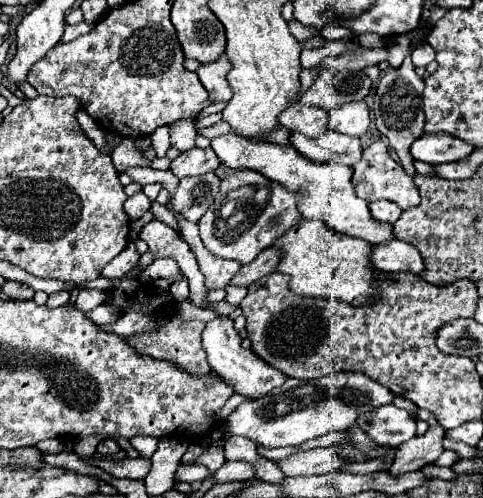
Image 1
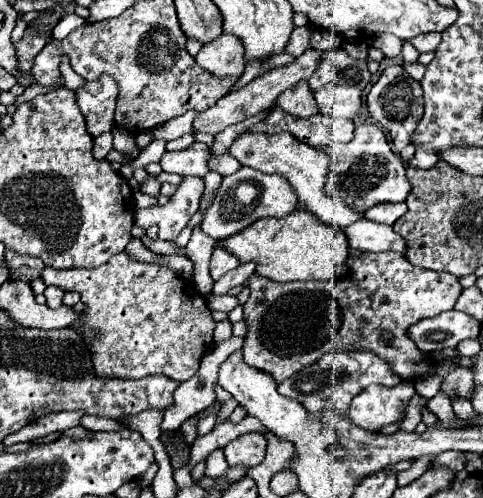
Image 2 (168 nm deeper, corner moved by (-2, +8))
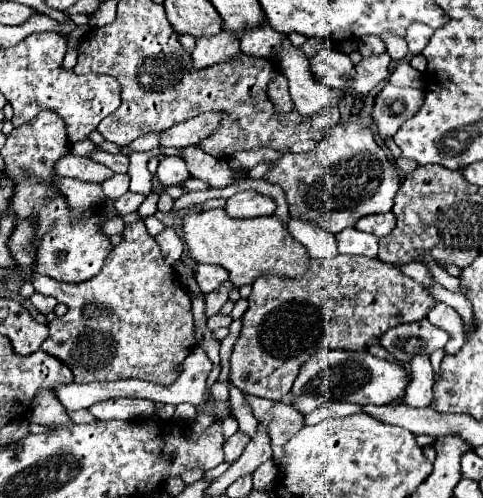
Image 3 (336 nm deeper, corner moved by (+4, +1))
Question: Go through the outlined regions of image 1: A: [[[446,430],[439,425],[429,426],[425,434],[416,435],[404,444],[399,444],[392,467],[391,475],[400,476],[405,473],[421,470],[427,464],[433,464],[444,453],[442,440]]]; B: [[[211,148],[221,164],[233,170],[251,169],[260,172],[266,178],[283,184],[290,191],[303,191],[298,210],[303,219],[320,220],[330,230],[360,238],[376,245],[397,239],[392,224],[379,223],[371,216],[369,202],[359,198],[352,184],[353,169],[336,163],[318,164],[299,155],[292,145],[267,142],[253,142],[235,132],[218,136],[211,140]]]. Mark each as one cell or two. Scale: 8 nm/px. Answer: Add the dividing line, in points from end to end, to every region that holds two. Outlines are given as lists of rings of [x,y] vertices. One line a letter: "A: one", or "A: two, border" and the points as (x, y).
A: one
B: one

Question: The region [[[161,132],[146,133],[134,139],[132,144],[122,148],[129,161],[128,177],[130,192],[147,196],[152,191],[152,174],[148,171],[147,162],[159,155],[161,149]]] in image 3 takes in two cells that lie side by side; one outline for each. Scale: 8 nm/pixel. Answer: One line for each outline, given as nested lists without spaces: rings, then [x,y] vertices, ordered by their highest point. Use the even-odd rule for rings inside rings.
[[[154,131],[146,133],[146,135],[142,135],[134,139],[134,142],[132,142],[132,144],[128,144],[126,148],[122,148],[121,152],[128,154],[136,151],[159,151],[161,149],[160,142],[161,132]]]
[[[136,151],[126,154],[129,161],[128,177],[130,192],[147,196],[152,191],[152,174],[148,171],[147,162],[159,155],[159,151]]]

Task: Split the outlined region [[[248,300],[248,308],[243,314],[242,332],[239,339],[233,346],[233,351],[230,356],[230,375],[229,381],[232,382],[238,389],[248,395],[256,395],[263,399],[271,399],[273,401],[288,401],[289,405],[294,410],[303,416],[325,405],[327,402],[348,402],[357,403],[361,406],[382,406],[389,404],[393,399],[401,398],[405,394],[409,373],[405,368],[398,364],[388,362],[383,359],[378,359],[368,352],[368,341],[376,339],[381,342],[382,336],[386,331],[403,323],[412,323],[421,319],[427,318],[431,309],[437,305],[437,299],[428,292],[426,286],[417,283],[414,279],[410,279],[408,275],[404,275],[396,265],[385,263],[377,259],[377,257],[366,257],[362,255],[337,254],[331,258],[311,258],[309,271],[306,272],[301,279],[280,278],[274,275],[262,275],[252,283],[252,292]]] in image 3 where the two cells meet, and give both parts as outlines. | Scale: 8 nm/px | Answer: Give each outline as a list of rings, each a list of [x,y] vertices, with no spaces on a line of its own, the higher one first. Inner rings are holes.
[[[348,254],[311,258],[309,271],[301,279],[262,275],[252,283],[252,292],[247,300],[242,332],[230,356],[229,381],[244,394],[273,401],[287,399],[300,367],[315,353],[326,349],[368,352],[368,341],[376,339],[381,342],[382,336],[392,327],[427,318],[438,302],[426,286],[404,275],[396,265],[385,263],[377,257]]]
[[[326,349],[315,353],[302,364],[298,377],[287,395],[291,407],[303,416],[327,402],[357,403],[361,406],[382,406],[405,394],[409,373],[398,364],[374,357],[369,352],[353,353]]]

